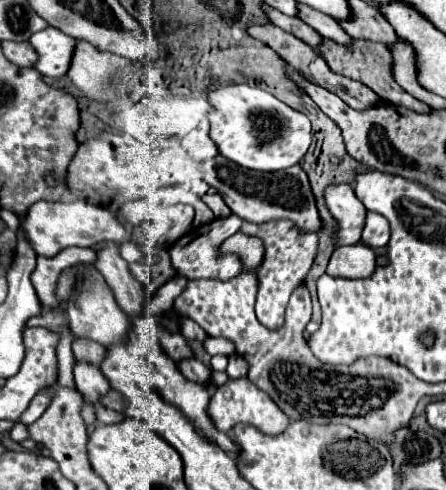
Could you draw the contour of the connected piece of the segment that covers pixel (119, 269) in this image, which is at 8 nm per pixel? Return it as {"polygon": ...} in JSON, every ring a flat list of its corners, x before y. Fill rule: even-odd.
{"polygon":[[105,247,97,253,95,268,105,277,107,285,113,287,119,307,127,315,141,315,145,305,145,295,137,295,139,285,133,281,127,261,121,259,117,247]]}

